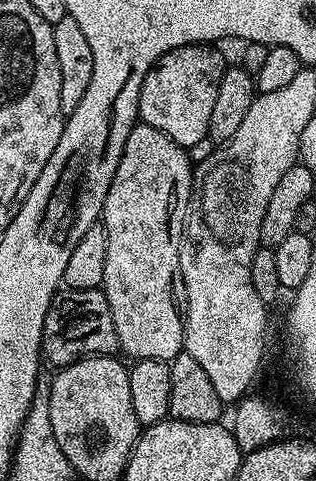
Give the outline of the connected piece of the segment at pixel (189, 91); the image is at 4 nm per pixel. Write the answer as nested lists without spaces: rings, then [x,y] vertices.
[[[190,43],[174,47],[155,62],[141,81],[139,115],[146,126],[161,129],[178,147],[188,149],[207,137],[209,117],[217,102],[217,89],[225,70],[223,55],[218,46],[209,43]]]

